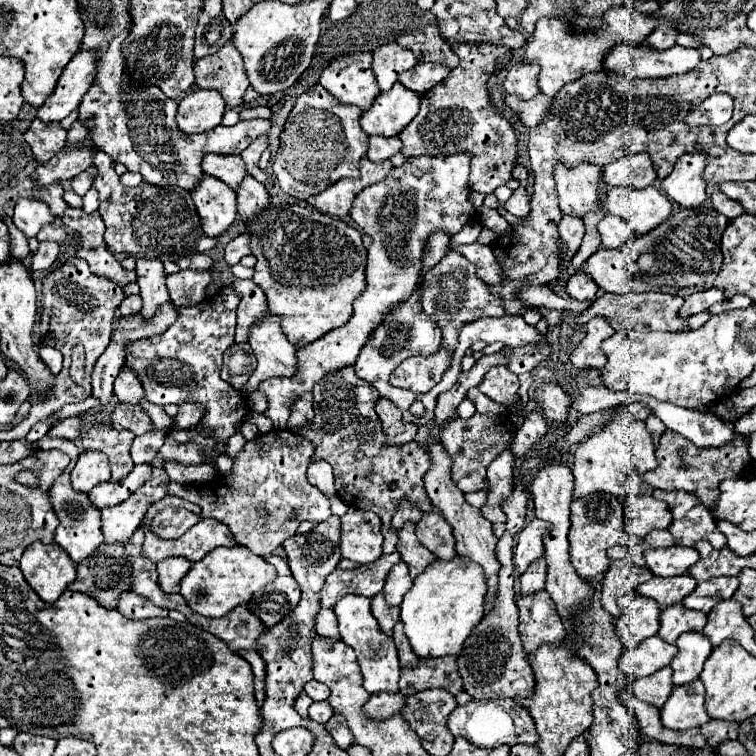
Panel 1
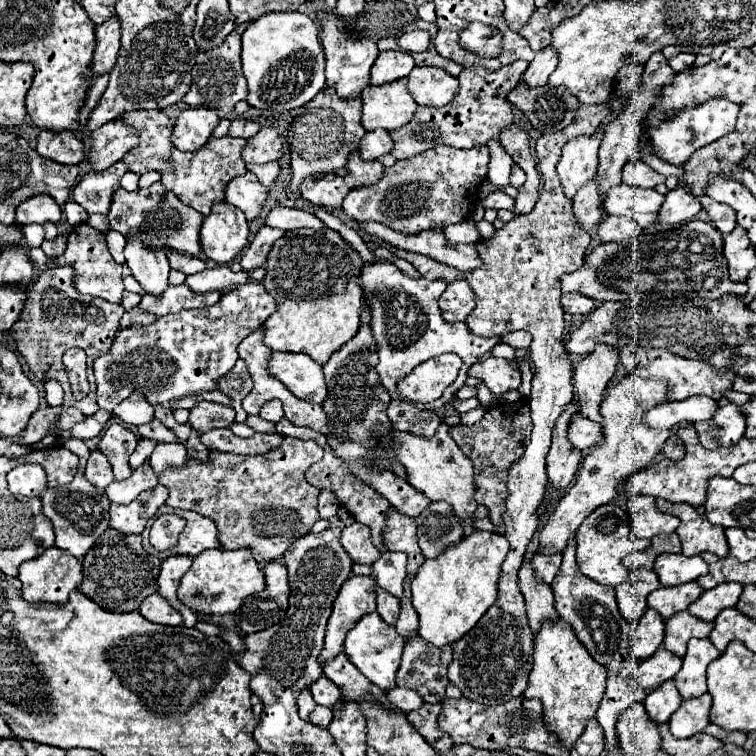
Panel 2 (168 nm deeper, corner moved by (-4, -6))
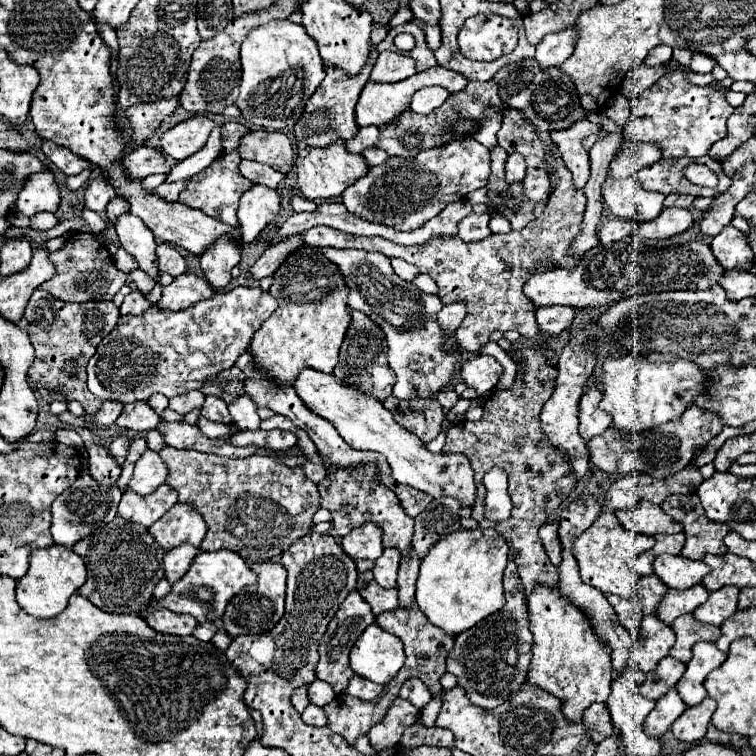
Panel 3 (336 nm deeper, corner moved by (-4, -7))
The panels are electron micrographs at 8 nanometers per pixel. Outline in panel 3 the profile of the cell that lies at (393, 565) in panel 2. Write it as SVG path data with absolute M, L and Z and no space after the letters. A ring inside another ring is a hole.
M387 547L387 549L383 551L383 555L375 561L373 575L375 575L375 581L377 581L381 587L395 587L399 561L401 561L401 553L395 551L395 549L391 549L391 547Z

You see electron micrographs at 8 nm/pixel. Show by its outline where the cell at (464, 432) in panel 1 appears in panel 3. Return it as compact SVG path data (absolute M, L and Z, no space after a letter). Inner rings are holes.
M535 347L515 349L511 357L519 365L511 389L495 387L483 403L483 417L479 421L463 421L453 425L447 431L447 441L441 451L445 455L459 453L469 459L477 485L473 519L479 523L479 527L489 525L497 529L509 541L509 557L519 569L525 593L531 595L537 583L555 587L559 581L559 567L551 565L539 539L539 527L547 521L547 509L557 509L561 501L575 489L577 479L573 467L567 463L567 455L555 449L541 431L539 413L555 389L557 367L553 367L541 349ZM493 467L501 467L509 473L509 495L513 499L513 511L509 519L499 523L485 517L485 485L481 481L483 475Z

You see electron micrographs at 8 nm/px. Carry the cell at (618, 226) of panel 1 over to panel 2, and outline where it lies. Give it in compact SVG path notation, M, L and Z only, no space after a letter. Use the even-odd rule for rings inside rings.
M607 216L597 230L601 242L625 242L631 238L637 238L641 234L641 228L623 216Z

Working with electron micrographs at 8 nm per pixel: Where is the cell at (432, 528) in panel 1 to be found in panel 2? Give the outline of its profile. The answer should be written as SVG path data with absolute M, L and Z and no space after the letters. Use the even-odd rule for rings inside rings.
M431 502L417 518L417 538L425 558L439 556L445 548L459 544L463 528L447 502Z

